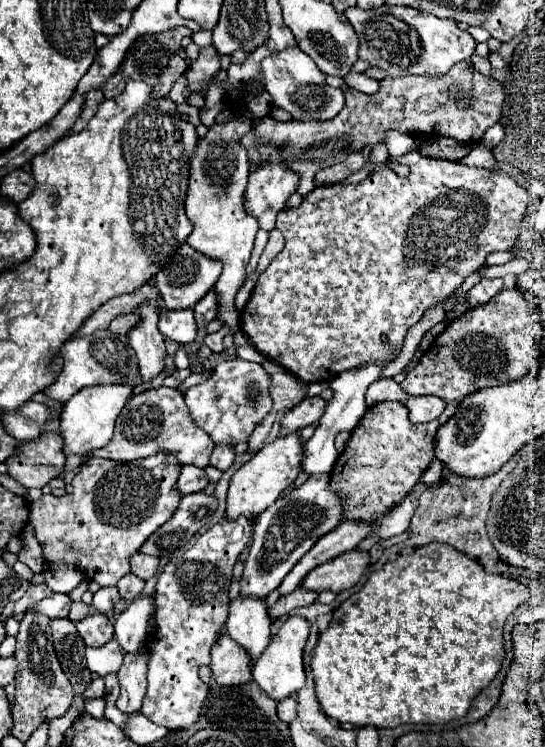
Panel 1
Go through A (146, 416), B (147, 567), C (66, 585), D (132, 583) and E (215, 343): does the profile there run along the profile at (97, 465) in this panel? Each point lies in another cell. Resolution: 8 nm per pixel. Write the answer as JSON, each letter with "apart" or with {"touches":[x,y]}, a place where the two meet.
{"A":{"touches":[138,459]},"B":{"touches":[130,558]},"C":{"touches":[69,567]},"D":{"touches":[121,577]},"E":"apart"}

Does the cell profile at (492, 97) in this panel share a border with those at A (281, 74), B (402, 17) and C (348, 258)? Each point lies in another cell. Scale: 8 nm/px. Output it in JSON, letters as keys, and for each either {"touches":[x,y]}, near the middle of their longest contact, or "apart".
{"A":{"touches":[327,119]},"B":{"touches":[428,75]},"C":{"touches":[310,190]}}

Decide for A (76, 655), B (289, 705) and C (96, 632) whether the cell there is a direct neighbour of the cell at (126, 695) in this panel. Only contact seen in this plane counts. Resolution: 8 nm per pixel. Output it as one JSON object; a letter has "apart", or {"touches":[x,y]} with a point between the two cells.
{"A":"apart","B":"apart","C":"apart"}

